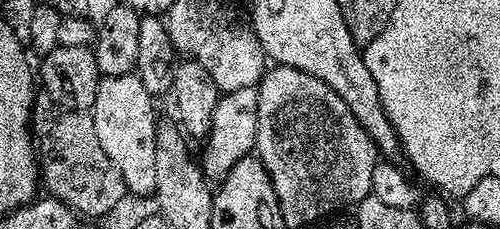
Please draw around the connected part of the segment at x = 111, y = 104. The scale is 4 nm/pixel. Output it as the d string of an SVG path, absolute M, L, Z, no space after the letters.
M127 73L103 78L90 110L98 143L102 143L102 151L106 151L110 163L114 163L114 167L120 172L125 190L129 194L137 193L140 197L146 196L147 193L149 196L156 188L154 183L156 138L154 121L148 118L148 101L150 94L142 87L140 78Z

